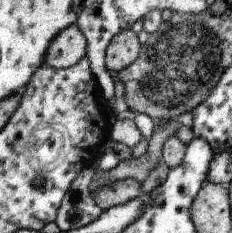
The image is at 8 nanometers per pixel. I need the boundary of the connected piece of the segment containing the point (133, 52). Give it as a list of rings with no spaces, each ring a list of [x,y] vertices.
[[[131,29],[118,32],[104,49],[104,65],[109,70],[121,70],[139,56],[141,45]]]

